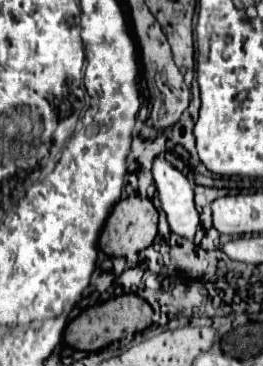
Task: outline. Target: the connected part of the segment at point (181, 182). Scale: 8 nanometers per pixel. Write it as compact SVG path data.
M162 158L154 160L152 172L170 230L176 236L192 240L200 222L194 208L194 184Z

